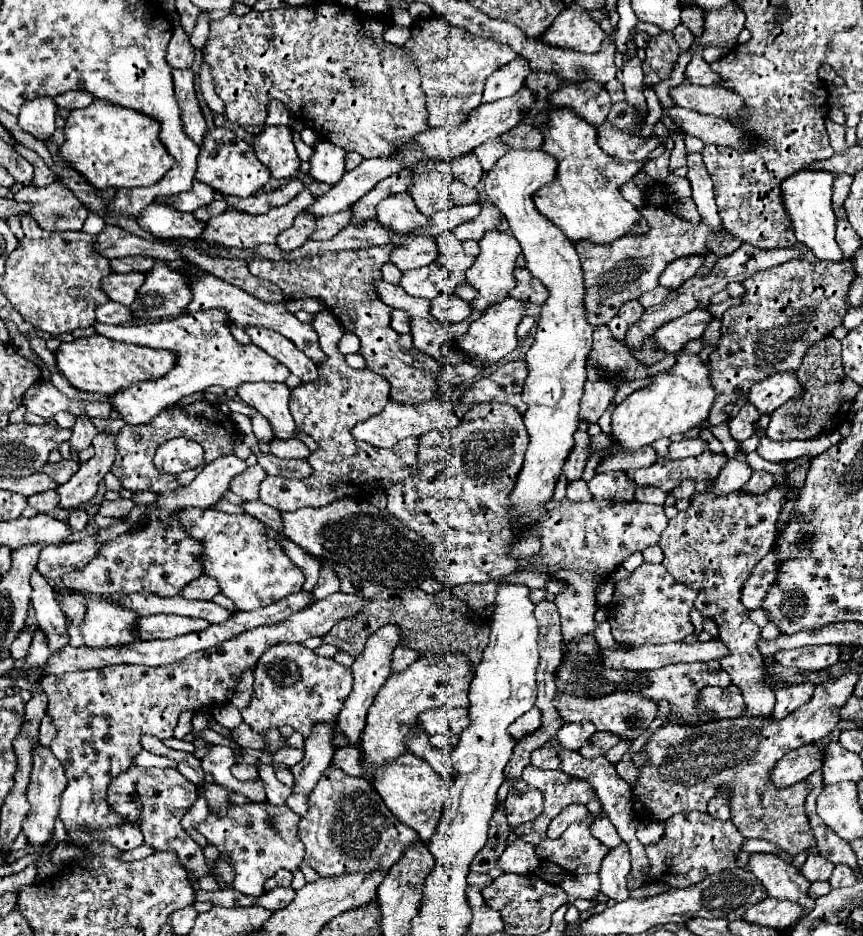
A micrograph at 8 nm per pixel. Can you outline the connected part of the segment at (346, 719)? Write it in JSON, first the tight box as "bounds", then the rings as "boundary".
{"bounds":[336,624,400,746],"boundary":[[[392,624],[380,628],[378,632],[374,632],[374,636],[368,638],[364,652],[362,652],[362,654],[354,660],[354,664],[352,664],[352,672],[354,672],[354,688],[352,688],[350,696],[346,698],[344,708],[342,708],[340,714],[338,714],[338,726],[336,726],[336,730],[338,730],[340,734],[346,736],[348,746],[358,746],[360,736],[362,736],[364,726],[366,726],[366,712],[368,712],[370,704],[374,702],[374,696],[378,694],[378,690],[382,688],[382,684],[384,684],[384,682],[388,680],[388,676],[392,674],[392,668],[390,668],[390,656],[392,656],[392,652],[394,652],[396,644],[400,642],[400,640],[398,640],[398,634],[400,634],[398,628],[392,626]]]}

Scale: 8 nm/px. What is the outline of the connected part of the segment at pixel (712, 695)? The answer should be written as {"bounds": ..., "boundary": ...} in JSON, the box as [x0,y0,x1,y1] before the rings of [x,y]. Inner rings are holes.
{"bounds":[700,684,744,718],"boundary":[[[734,684],[728,688],[704,688],[700,694],[700,708],[714,710],[718,718],[738,718],[744,716],[744,698]]]}

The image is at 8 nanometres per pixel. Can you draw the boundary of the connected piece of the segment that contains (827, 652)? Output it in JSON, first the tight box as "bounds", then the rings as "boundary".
{"bounds":[774,646,840,672],"boundary":[[[806,646],[776,652],[774,660],[782,666],[794,666],[804,672],[818,672],[834,666],[838,656],[840,656],[838,646]]]}

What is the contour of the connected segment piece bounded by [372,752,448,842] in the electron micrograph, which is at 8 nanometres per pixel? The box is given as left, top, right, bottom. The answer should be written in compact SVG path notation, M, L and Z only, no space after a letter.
M406 752L404 756L388 762L384 768L378 768L374 772L372 784L374 784L376 792L382 796L384 804L390 808L390 812L402 824L414 828L422 842L428 842L438 826L438 820L442 818L446 804L448 804L448 786L430 768L430 764L410 756L410 752Z

